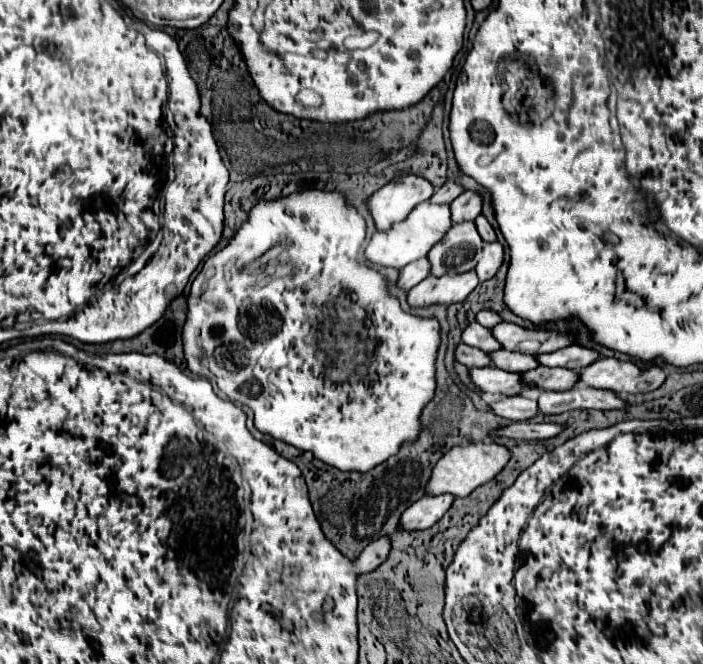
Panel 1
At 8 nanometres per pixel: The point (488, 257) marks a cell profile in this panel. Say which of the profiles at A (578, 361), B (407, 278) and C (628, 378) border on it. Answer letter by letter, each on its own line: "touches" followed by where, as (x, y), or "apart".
A: apart
B: apart
C: apart

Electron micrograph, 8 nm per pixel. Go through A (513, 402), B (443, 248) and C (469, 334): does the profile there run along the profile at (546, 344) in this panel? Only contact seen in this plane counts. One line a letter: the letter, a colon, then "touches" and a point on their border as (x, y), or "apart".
A: apart
B: apart
C: touches (496, 339)

